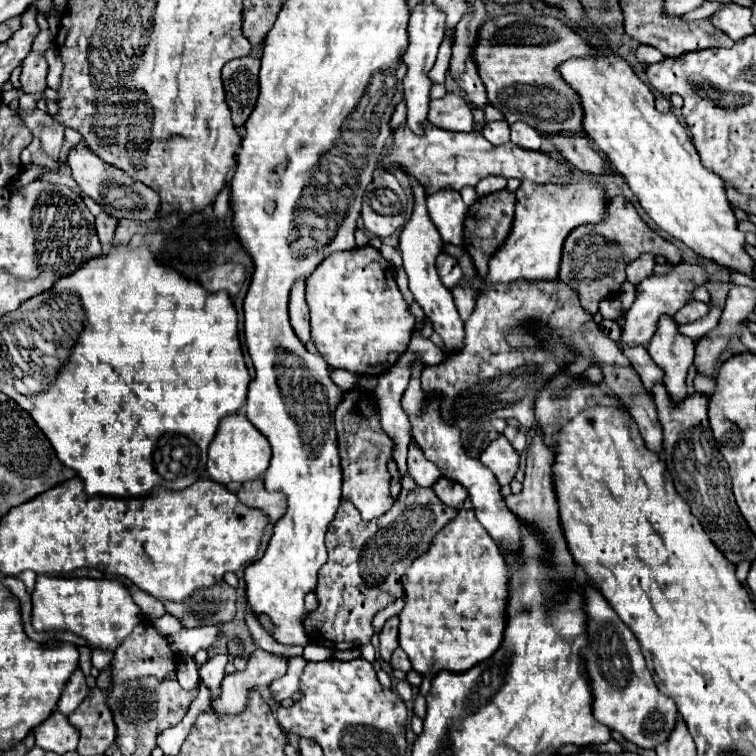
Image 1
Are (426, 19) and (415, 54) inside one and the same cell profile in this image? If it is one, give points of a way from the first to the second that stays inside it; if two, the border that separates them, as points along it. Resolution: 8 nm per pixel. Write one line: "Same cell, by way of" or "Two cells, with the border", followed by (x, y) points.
Same cell, by way of (423, 46)

